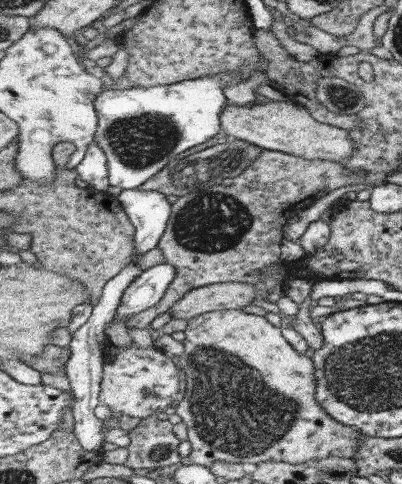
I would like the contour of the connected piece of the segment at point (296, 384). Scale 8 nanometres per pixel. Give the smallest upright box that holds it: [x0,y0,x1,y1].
[176,309,365,468]

